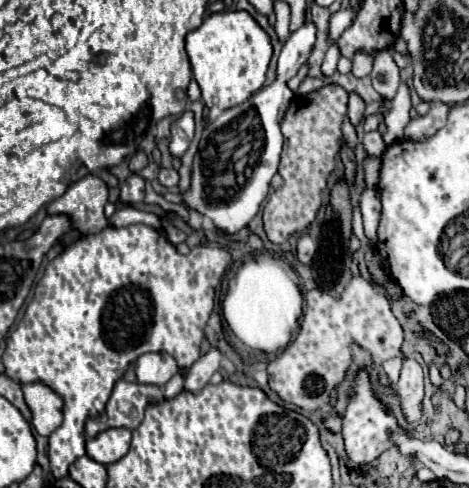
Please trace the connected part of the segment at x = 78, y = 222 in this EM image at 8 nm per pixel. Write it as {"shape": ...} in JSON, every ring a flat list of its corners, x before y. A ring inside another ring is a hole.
{"shape":[[86,175,72,183,68,191,48,205,48,215,66,215,72,227,84,235,100,233,108,227,104,205,108,203,108,187,96,175]]}

